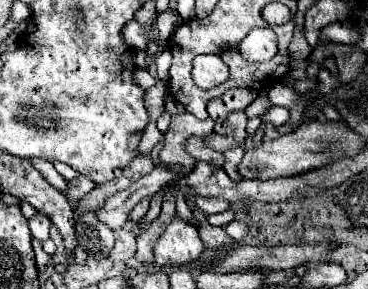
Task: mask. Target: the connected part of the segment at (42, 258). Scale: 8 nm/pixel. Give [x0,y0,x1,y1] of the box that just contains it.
[32,240,51,272]

